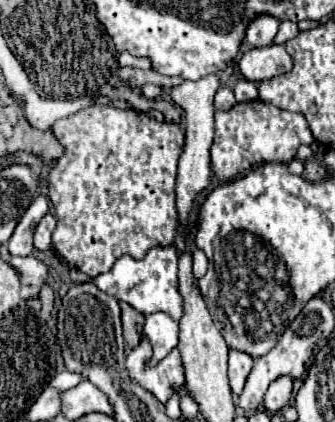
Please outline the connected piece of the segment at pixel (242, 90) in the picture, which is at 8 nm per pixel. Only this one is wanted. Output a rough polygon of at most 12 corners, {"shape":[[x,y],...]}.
{"shape":[[238,80],[234,96],[238,102],[258,98],[254,82]]}

